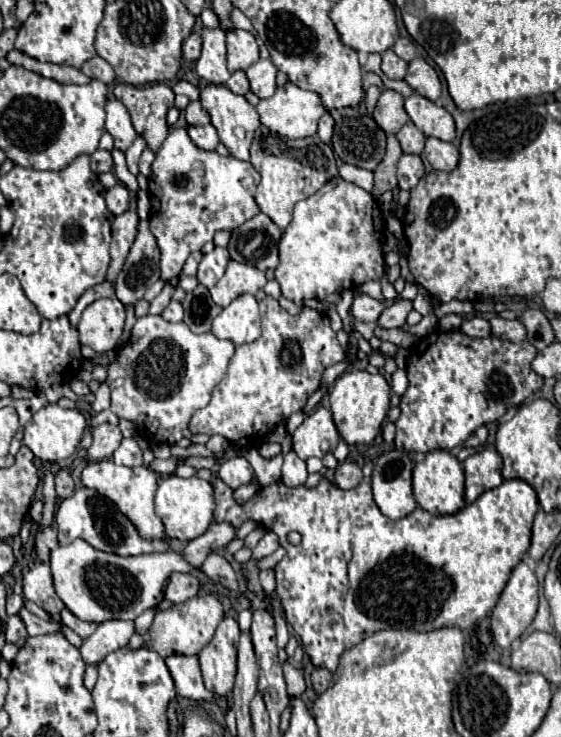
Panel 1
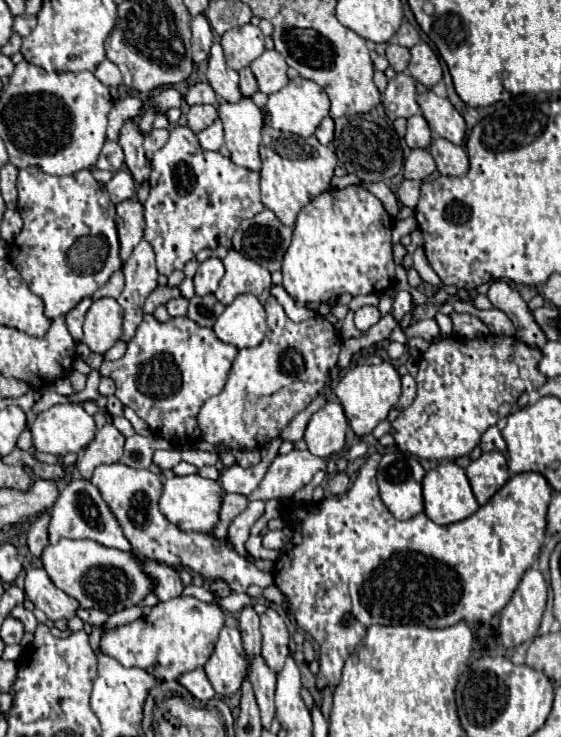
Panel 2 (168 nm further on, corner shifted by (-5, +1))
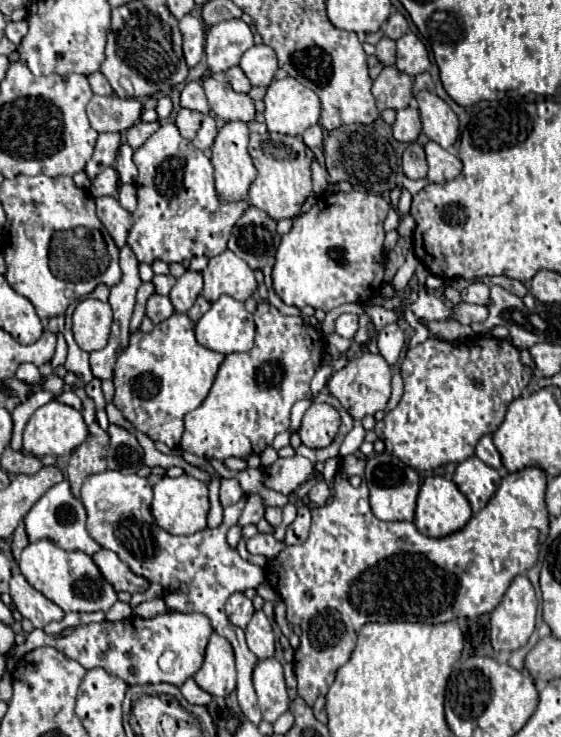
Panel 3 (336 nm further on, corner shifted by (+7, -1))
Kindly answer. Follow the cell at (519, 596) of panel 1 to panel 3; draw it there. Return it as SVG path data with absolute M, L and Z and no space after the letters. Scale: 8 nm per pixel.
M520 574L512 580L502 602L492 612L490 642L496 652L518 650L534 632L536 624L536 592L530 580Z

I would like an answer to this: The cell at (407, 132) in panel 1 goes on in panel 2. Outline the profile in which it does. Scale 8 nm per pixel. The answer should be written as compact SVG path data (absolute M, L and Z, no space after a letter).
M414 114L408 118L408 128L406 128L406 142L410 148L428 148L432 140L430 126L422 114Z

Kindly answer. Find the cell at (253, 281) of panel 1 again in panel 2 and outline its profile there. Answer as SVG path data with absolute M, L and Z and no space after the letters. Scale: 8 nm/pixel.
M228 250L228 256L222 260L226 274L220 280L214 296L222 304L230 304L238 294L254 294L260 296L262 290L270 288L270 272L260 264L244 258L236 250Z

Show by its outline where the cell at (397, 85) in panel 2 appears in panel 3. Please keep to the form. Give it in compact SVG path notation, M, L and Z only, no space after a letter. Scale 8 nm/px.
M386 66L372 84L372 94L380 112L386 108L402 110L412 100L412 78L398 72L396 66Z

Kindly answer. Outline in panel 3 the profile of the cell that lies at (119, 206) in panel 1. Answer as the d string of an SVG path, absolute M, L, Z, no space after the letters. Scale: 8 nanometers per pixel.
M106 168L102 174L98 174L92 180L90 194L94 198L100 198L100 196L116 196L116 192L118 192L118 174L116 174L114 168Z

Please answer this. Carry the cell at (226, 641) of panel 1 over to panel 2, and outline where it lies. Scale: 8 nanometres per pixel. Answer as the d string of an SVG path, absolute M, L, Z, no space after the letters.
M222 628L218 644L204 670L214 686L214 690L222 696L230 696L240 690L246 670L248 658L244 658L244 646L238 628Z

